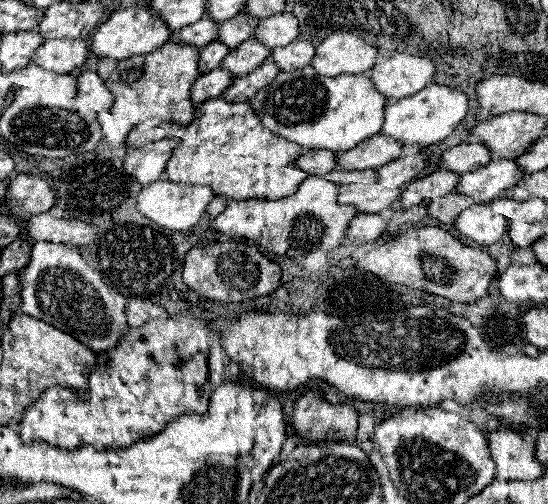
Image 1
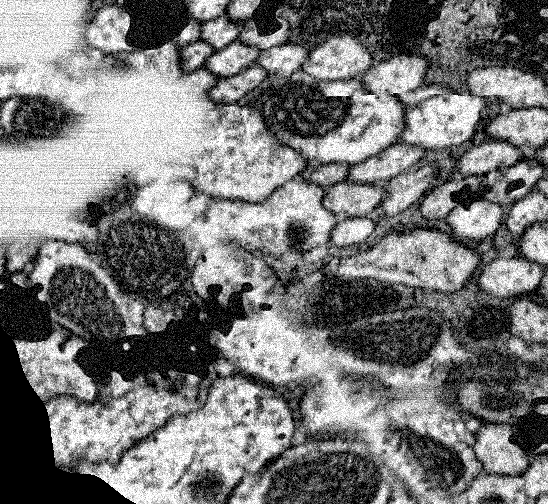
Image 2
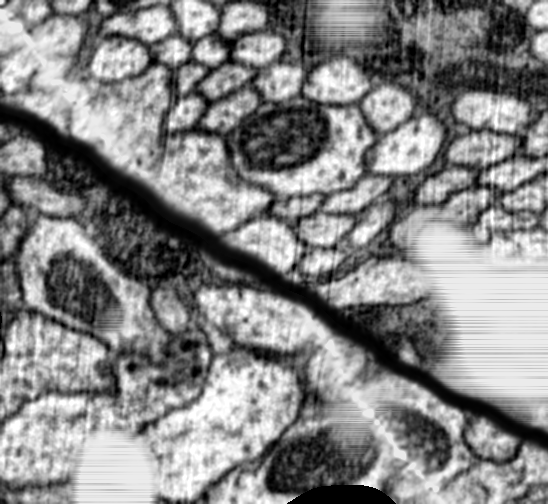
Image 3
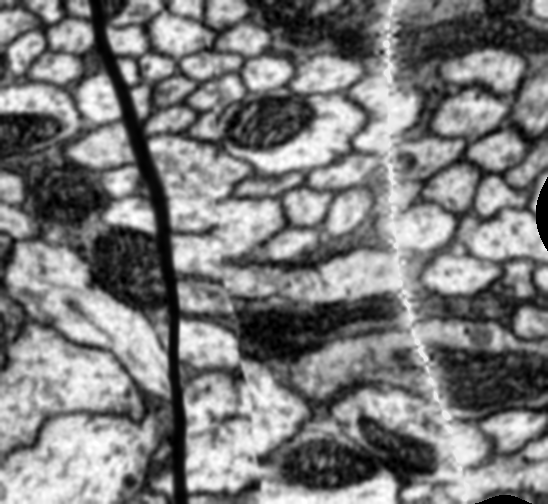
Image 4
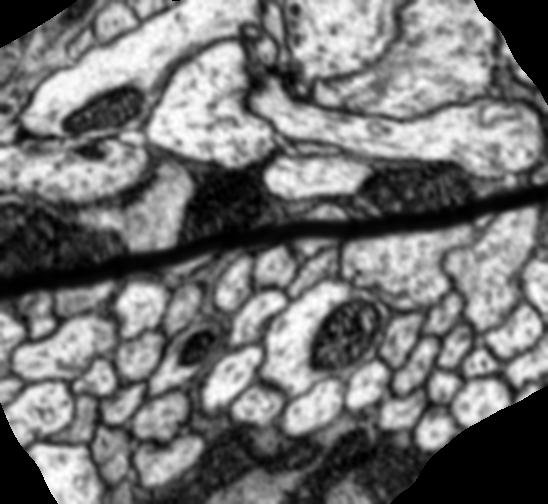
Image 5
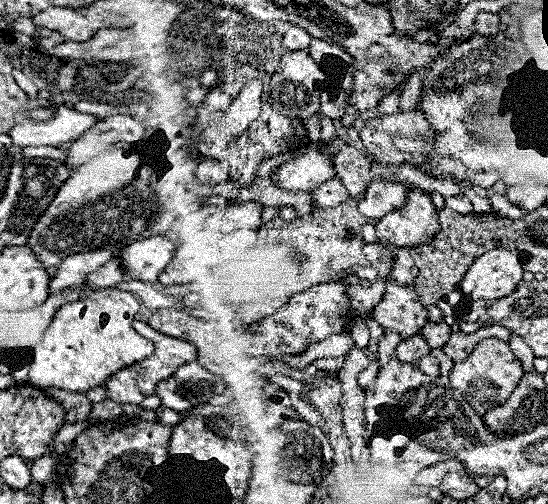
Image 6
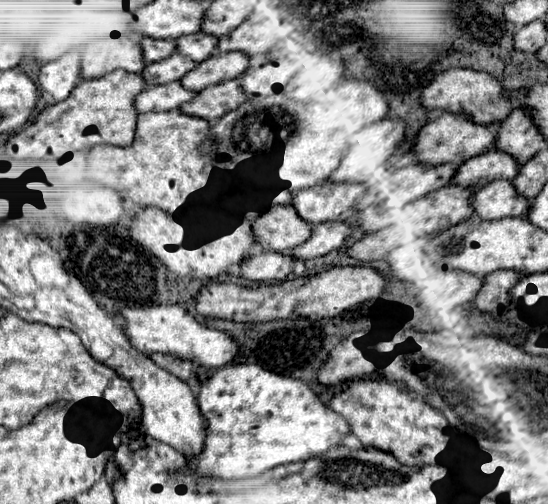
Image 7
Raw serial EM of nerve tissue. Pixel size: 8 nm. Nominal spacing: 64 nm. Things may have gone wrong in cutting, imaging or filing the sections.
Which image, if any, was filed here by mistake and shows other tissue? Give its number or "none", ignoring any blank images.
6

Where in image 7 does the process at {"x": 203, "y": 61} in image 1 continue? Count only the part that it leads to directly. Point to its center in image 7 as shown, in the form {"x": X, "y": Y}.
{"x": 169, "y": 71}

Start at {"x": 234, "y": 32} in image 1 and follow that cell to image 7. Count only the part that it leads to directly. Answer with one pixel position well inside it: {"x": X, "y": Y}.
{"x": 197, "y": 47}

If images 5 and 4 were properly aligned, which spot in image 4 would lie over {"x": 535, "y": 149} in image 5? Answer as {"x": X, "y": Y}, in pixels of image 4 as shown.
{"x": 11, "y": 251}

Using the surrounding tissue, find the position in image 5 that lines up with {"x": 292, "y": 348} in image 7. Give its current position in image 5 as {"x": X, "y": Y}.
{"x": 226, "y": 198}

